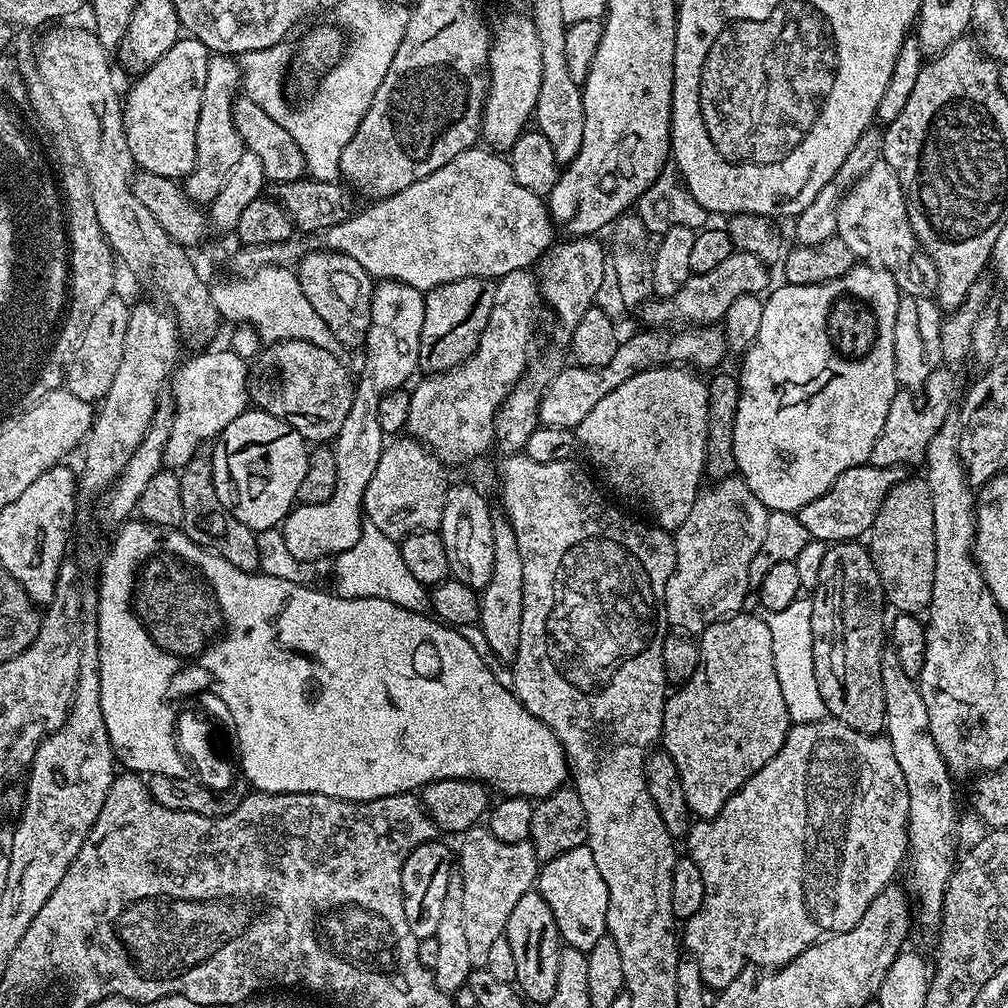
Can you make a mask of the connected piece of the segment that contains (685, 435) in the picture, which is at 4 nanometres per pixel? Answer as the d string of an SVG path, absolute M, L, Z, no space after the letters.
M657 366L638 374L634 374L629 381L622 383L616 390L611 390L610 394L606 395L586 418L582 419L574 431L579 447L585 448L588 451L588 456L597 464L598 467L604 468L604 476L608 479L608 484L621 496L624 500L629 500L636 508L648 507L648 512L653 516L655 527L665 530L675 530L682 526L682 522L686 522L686 514L690 514L692 503L697 492L702 487L702 481L706 476L706 422L708 421L708 385L702 379L699 380L695 376L695 371L689 370L684 366Z

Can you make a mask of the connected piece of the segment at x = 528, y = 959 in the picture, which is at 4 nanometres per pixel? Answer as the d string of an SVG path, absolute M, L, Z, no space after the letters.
M537 890L522 894L514 911L510 914L504 935L510 942L510 950L514 953L514 970L516 971L515 987L525 1001L547 1005L550 994L556 992L558 982L558 958L562 947L558 926L554 914L546 899Z

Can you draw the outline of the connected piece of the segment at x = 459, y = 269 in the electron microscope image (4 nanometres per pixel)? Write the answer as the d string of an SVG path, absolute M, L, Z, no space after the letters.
M482 146L468 148L462 154L458 154L457 158L452 158L450 162L442 166L442 169L436 170L434 174L427 175L424 179L419 179L418 182L414 182L413 186L408 186L406 190L394 196L381 197L378 201L371 204L374 205L361 213L360 211L355 213L346 222L339 223L338 226L327 229L324 234L327 242L325 245L331 251L344 253L348 257L354 258L373 279L398 280L403 284L414 286L415 289L423 292L434 289L439 285L444 285L446 282L458 281L466 277L486 277L497 280L508 273L513 273L514 270L529 269L547 252L556 238L554 237L556 230L552 223L551 213L548 211L547 203L543 200L543 197L530 192L530 190L518 184L517 180L515 180L509 159Z

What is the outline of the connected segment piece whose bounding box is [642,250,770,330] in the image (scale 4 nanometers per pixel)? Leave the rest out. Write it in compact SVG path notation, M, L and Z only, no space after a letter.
M733 250L730 258L723 260L719 266L714 266L714 270L692 274L672 297L653 298L647 301L642 308L644 320L648 323L645 325L656 330L664 330L669 326L699 326L723 321L726 310L730 310L736 298L769 291L768 272L769 265L763 264L754 254Z

